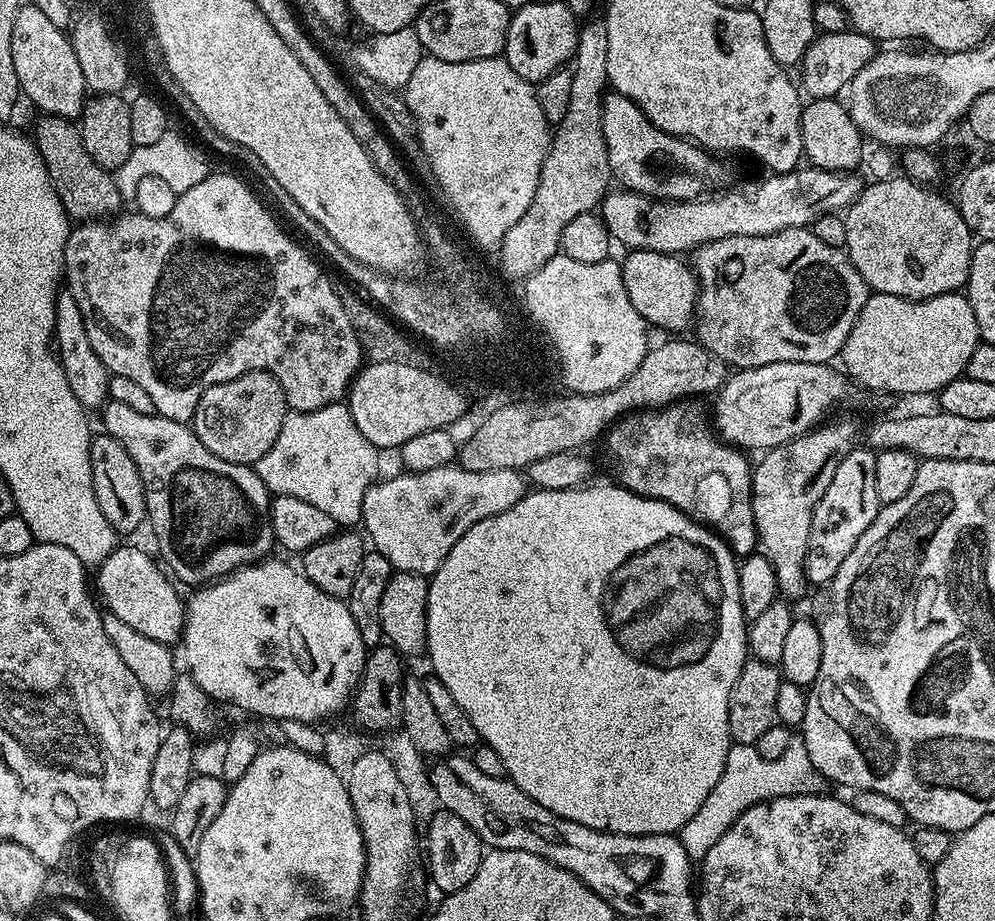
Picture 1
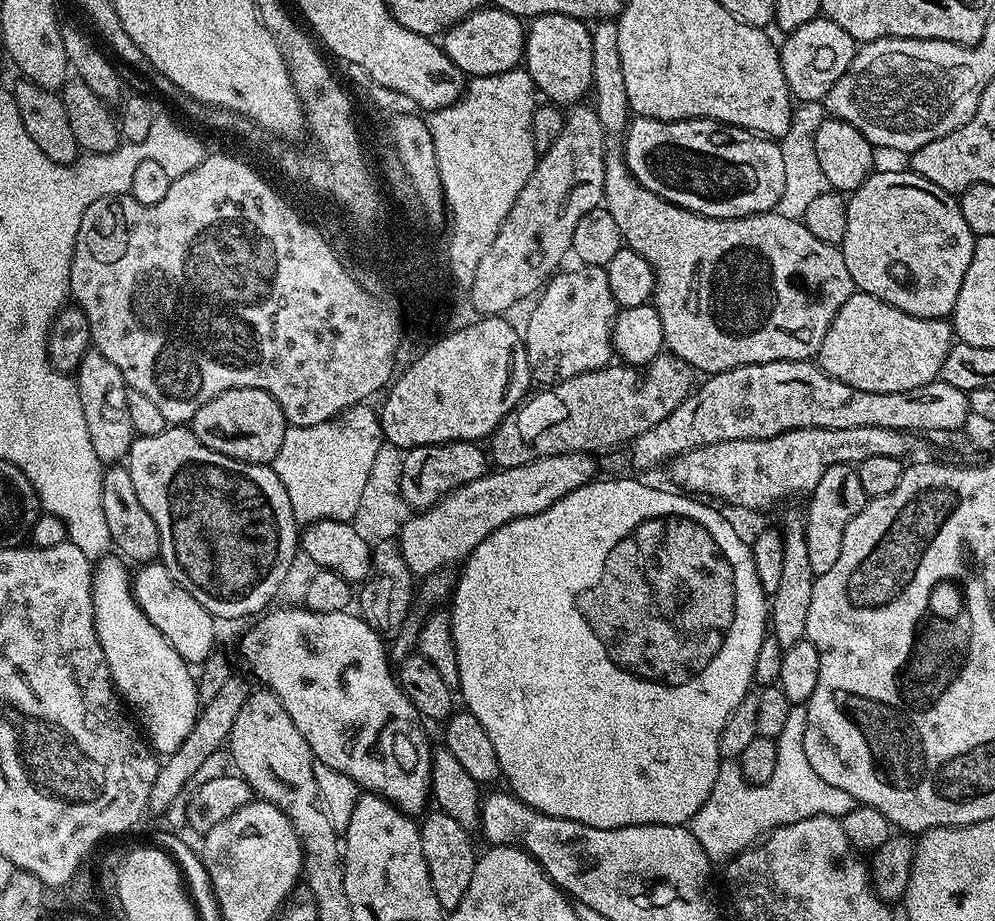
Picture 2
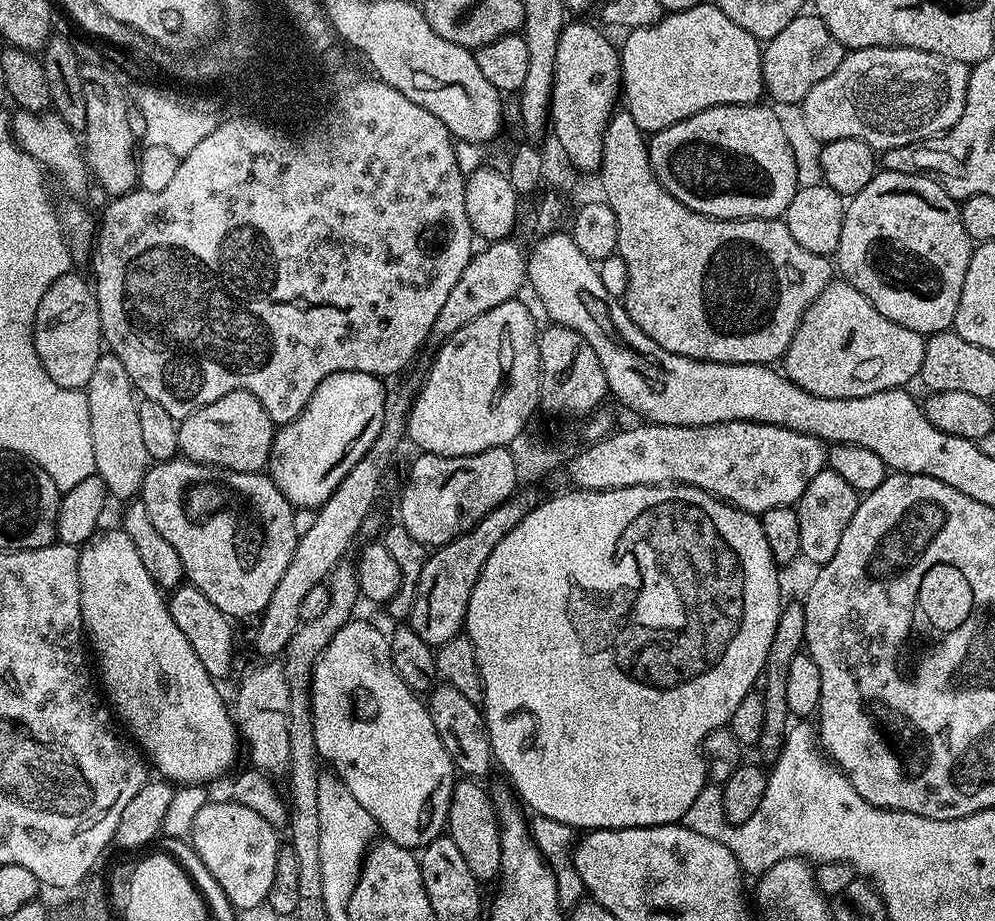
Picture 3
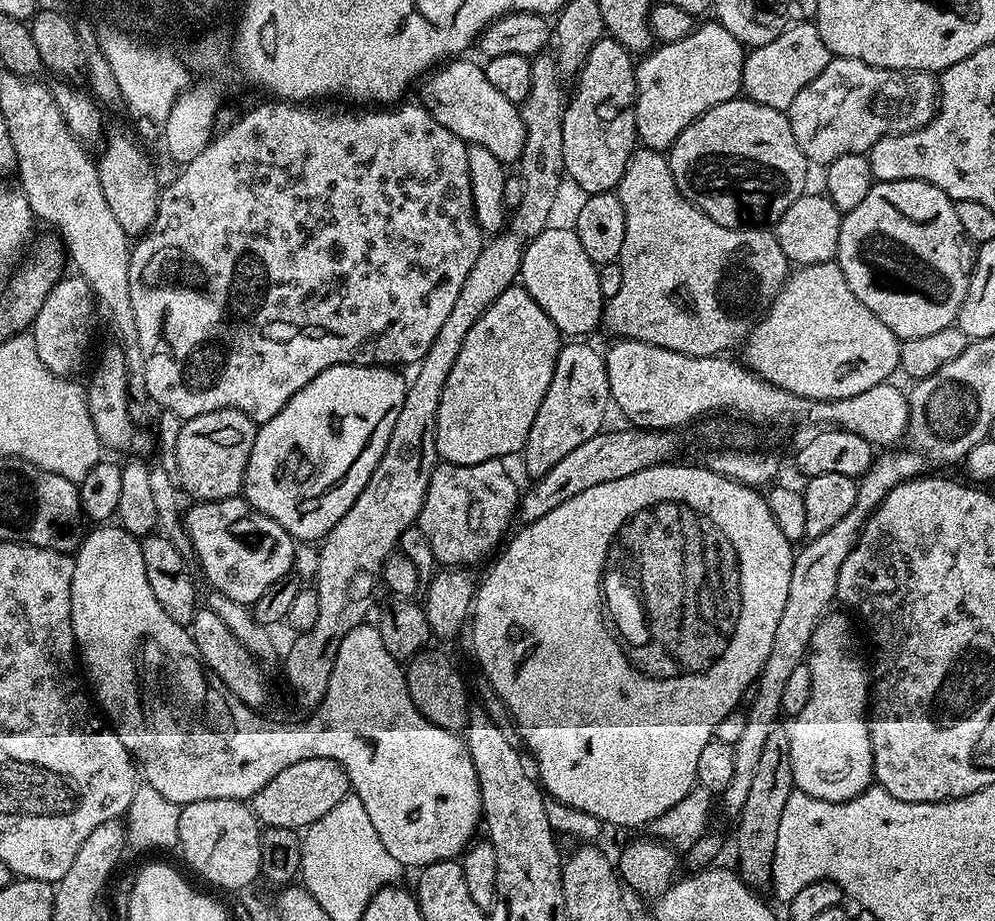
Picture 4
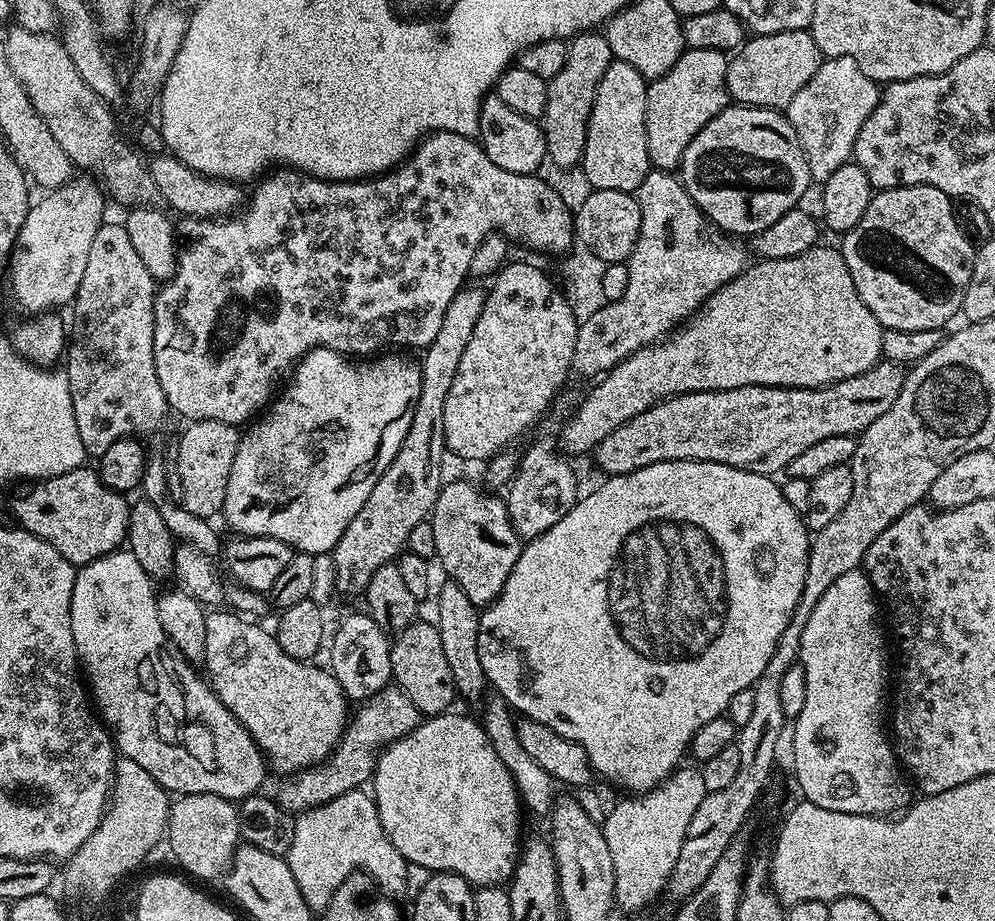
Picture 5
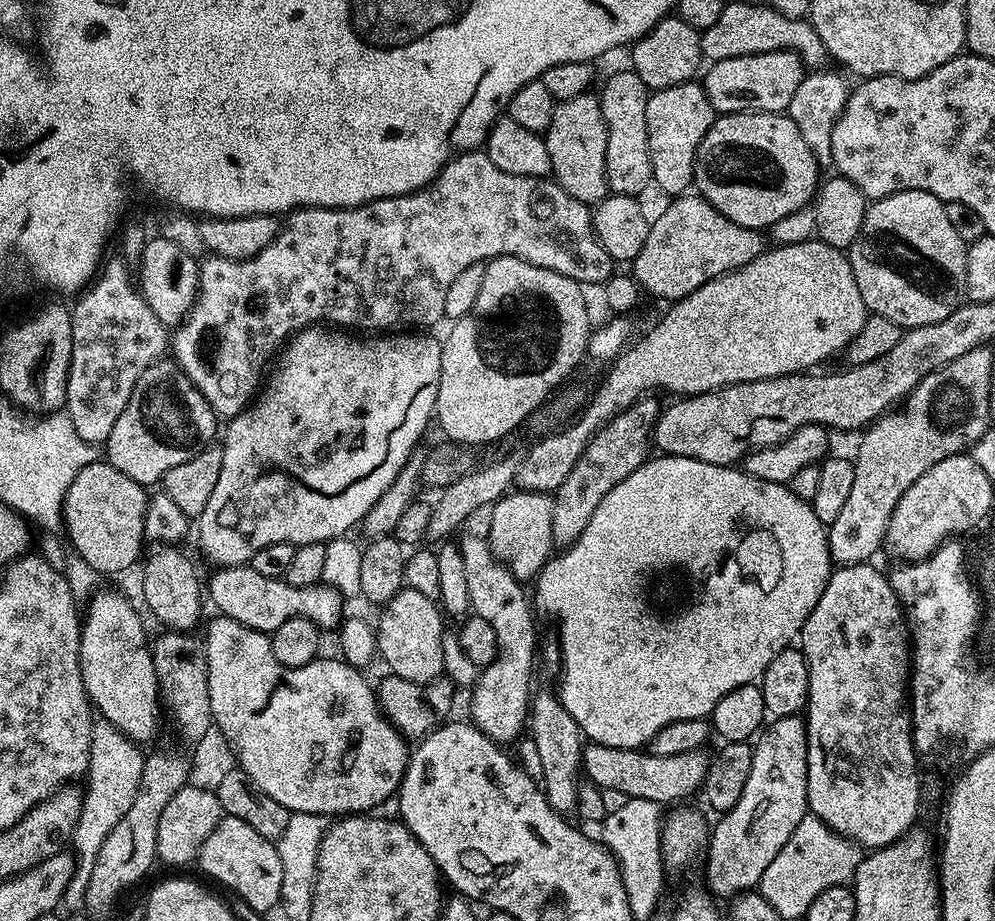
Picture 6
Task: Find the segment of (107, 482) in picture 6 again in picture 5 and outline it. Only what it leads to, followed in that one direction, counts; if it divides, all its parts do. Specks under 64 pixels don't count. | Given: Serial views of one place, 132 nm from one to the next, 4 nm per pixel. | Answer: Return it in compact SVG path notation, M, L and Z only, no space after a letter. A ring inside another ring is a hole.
M81 466L61 476L33 483L29 487L32 489L12 504L15 523L21 529L50 542L62 558L77 566L117 551L128 534L129 501L124 501L127 499L113 488L106 487L95 467L88 467Z

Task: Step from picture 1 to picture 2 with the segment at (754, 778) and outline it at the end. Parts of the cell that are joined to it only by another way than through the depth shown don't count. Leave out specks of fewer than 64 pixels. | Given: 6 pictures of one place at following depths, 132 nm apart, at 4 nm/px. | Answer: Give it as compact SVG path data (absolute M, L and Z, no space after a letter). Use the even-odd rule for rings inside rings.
M793 704L782 734L775 739L778 762L774 766L774 774L770 774L765 784L749 784L735 759L721 759L718 778L714 778L714 790L710 790L710 798L702 802L698 814L694 814L690 821L690 830L694 838L698 838L698 846L706 850L709 860L731 860L781 824L811 816L842 818L854 807L853 798L846 794L846 790L830 786L830 782L818 778L814 766L810 766L804 749L807 717L807 704Z

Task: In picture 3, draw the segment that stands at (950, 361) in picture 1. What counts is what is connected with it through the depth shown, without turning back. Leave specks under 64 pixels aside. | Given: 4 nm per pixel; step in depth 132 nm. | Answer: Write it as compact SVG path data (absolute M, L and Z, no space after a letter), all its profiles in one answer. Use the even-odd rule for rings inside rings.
M843 278L833 279L832 283L826 286L826 290L822 295L817 296L812 304L806 310L806 314L802 318L802 322L796 327L796 332L792 335L792 341L788 343L787 350L784 351L782 357L782 371L789 380L793 380L802 390L806 390L810 394L814 394L818 398L862 398L870 394L878 394L882 390L890 390L891 388L904 388L908 386L911 380L915 381L920 374L922 366L922 354L924 353L925 337L914 330L906 330L906 326L898 326L898 322L890 322L882 314L878 314L878 310L866 298L866 294L862 294Z

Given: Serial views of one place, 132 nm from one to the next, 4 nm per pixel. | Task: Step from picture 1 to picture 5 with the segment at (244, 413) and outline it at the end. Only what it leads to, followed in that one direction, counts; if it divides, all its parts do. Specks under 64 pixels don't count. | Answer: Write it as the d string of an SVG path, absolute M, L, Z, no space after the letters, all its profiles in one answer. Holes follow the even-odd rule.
M194 420L187 427L176 444L174 467L180 479L178 500L190 514L212 518L226 502L226 482L230 482L230 466L234 466L242 432L235 424L213 420Z

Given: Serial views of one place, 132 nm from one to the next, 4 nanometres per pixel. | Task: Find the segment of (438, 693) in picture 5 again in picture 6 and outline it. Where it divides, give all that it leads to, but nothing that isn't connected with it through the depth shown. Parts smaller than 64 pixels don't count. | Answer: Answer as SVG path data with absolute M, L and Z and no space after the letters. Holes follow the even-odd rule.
M405 586L379 612L380 621L375 621L374 624L376 647L379 659L388 663L387 671L398 678L419 684L441 679L445 675L442 642L446 625L439 603L426 598L426 594L418 594L418 590Z

